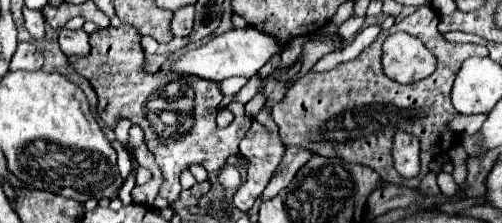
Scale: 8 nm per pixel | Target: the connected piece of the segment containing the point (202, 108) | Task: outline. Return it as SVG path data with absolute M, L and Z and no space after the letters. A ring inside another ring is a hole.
M131 25L97 29L89 35L91 53L87 57L69 57L69 63L93 85L99 99L97 113L107 127L113 127L119 117L127 117L131 123L141 125L147 147L163 173L159 195L173 203L181 193L181 171L189 169L195 163L201 163L209 171L217 173L227 163L227 157L237 155L239 141L251 127L251 119L233 119L229 127L217 129L215 115L217 105L223 99L219 83L195 75L177 75L163 71L155 75L141 73L143 47L139 41L141 35ZM181 95L189 97L185 99Z

